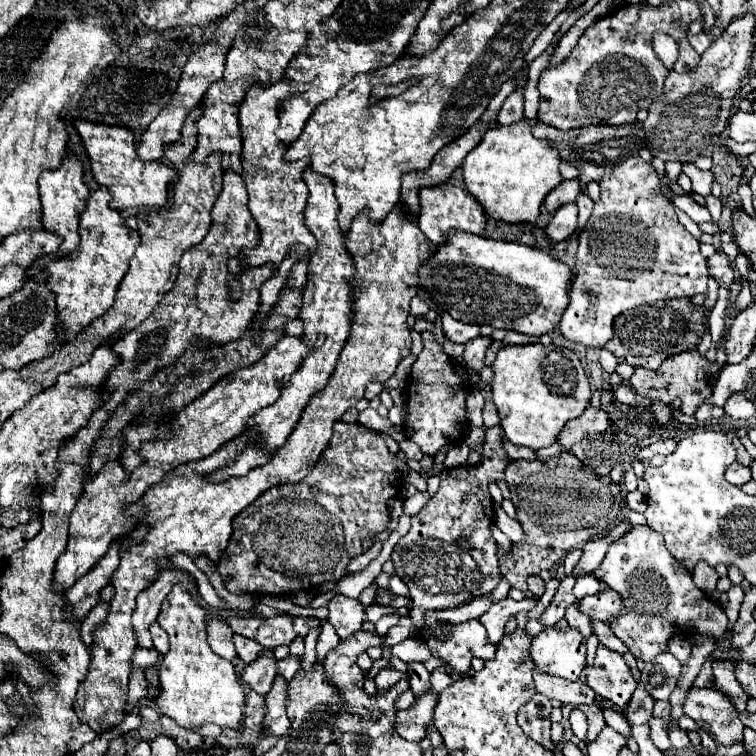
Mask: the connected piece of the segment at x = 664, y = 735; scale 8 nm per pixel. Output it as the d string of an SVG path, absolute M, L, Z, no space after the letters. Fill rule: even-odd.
M651 718L649 720L649 726L651 726L651 738L655 742L655 746L663 752L667 748L671 748L671 742L669 742L669 730L673 726L673 718Z

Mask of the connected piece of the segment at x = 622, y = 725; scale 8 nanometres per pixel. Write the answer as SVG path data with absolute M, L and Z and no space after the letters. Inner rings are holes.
M607 708L607 710L603 710L603 716L605 716L607 726L611 726L611 728L617 730L617 732L621 732L623 736L631 736L631 728L629 728L623 712L615 712L615 710Z

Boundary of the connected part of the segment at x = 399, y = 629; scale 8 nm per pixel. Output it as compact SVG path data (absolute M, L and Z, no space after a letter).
M400 623L391 627L385 636L387 639L385 639L385 642L382 645L383 657L389 661L391 658L390 646L401 643L411 635L412 634L409 634L408 629L406 629Z

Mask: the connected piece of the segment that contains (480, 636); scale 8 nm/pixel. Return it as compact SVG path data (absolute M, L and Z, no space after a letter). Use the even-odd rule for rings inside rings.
M479 620L463 624L435 624L419 630L431 654L453 668L455 674L465 674L471 668L471 658L489 660L495 656L495 646L489 644L487 632Z

